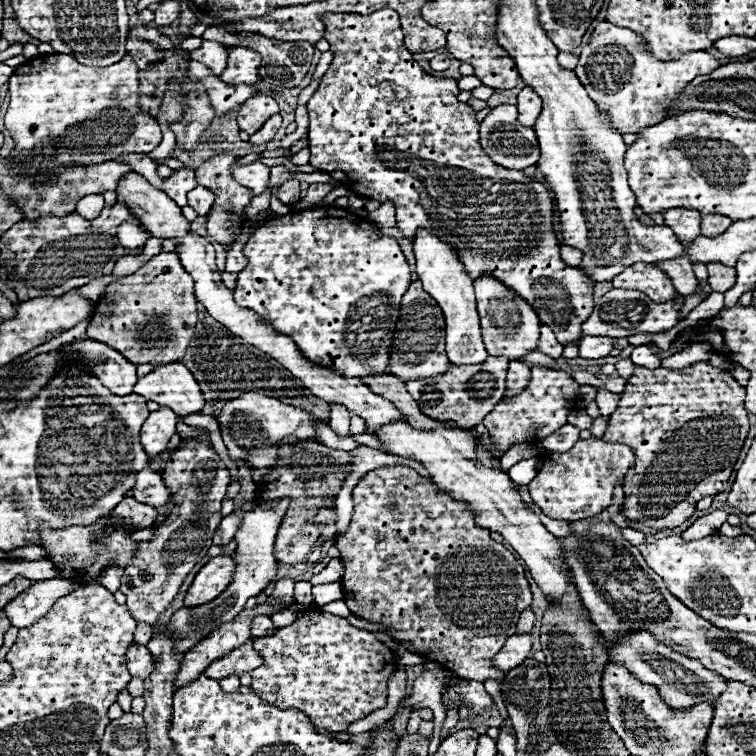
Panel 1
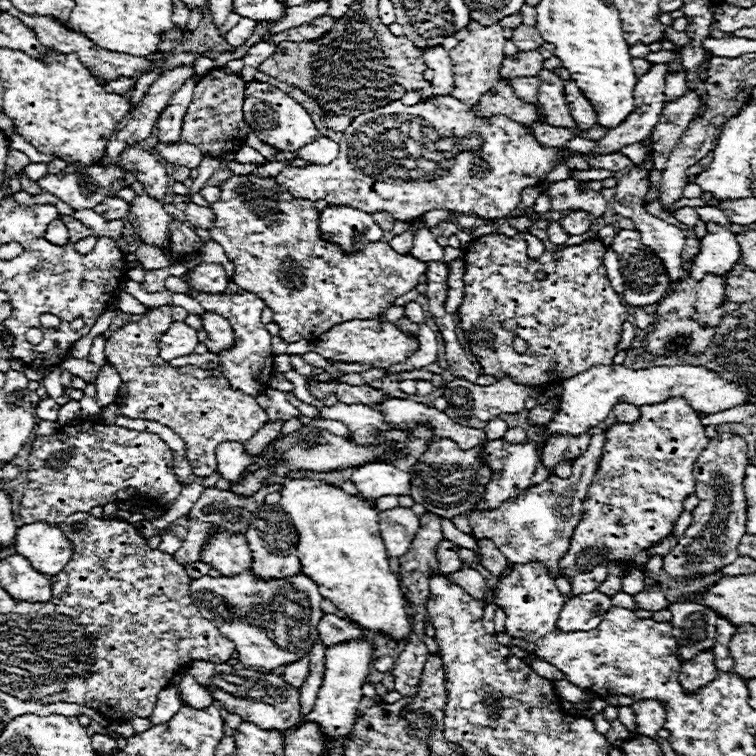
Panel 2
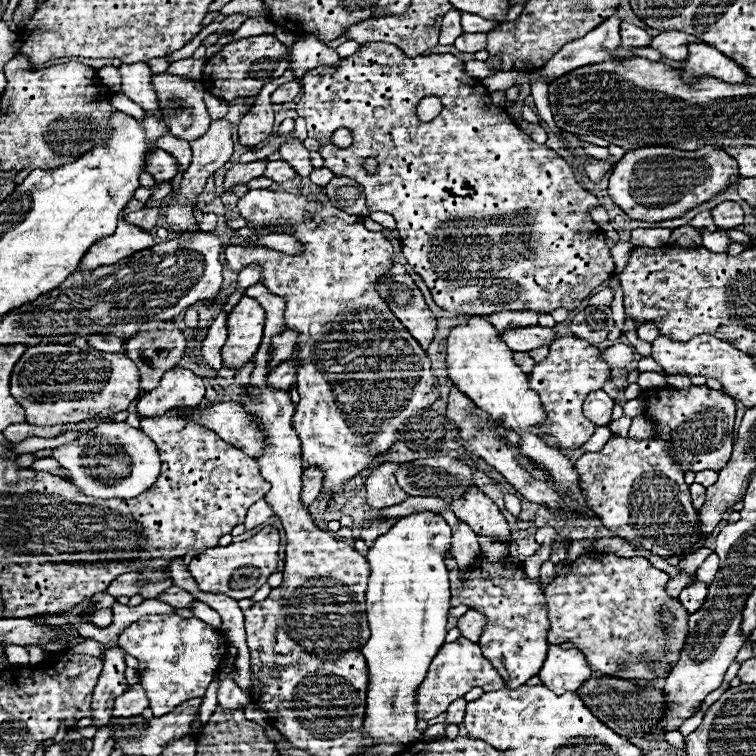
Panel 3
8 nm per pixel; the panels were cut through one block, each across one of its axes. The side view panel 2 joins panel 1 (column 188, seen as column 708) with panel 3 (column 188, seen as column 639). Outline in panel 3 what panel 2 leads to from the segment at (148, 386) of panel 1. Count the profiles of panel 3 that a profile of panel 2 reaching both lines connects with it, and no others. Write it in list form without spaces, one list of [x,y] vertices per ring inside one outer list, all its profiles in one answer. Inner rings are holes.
[[[174,368],[166,372],[152,392],[144,394],[138,404],[136,412],[144,418],[162,416],[164,412],[178,408],[178,406],[196,406],[204,398],[204,382],[196,374],[184,368]]]

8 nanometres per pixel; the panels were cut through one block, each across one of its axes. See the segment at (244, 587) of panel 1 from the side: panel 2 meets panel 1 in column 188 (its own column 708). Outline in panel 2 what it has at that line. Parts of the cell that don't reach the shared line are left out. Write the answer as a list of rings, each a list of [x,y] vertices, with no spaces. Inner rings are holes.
[[[694,602],[670,604],[672,628],[680,640],[680,658],[692,660],[702,650],[710,650],[716,638],[716,620],[720,618],[712,608]]]

